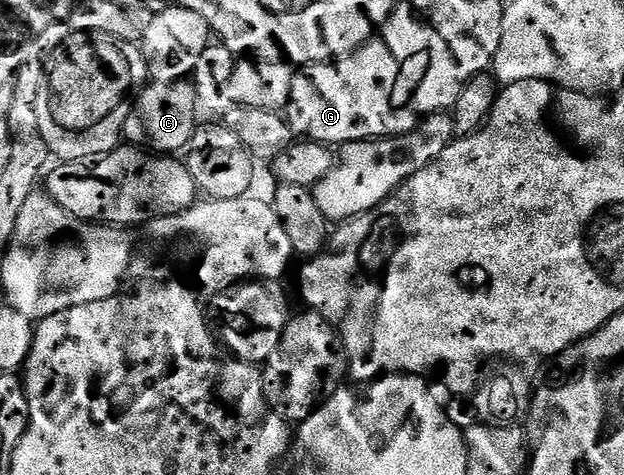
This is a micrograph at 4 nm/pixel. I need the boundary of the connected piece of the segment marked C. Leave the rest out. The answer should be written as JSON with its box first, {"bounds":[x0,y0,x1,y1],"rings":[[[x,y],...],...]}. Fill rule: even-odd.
{"bounds":[125,80,199,154],"rings":[[[177,80],[171,84],[147,83],[138,93],[134,108],[126,119],[125,139],[131,145],[141,146],[154,154],[181,153],[189,148],[190,139],[194,137],[195,127],[199,123],[198,99],[198,89],[186,80]]]}

